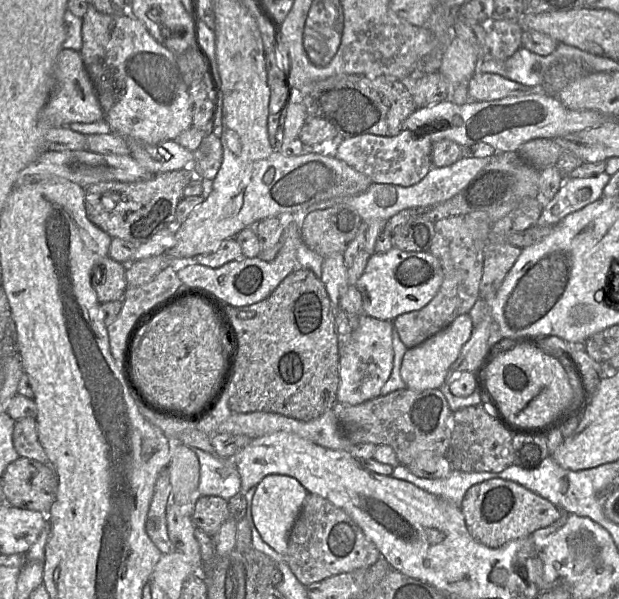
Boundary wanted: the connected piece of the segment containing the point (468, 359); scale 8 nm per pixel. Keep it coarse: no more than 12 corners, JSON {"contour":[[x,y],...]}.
{"contour":[[491,308],[474,326],[453,363],[446,386],[464,372],[479,373],[491,359]]}

